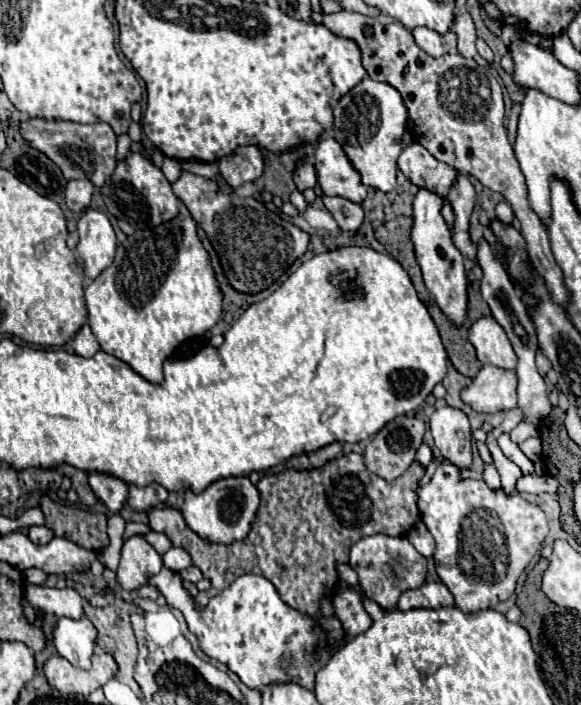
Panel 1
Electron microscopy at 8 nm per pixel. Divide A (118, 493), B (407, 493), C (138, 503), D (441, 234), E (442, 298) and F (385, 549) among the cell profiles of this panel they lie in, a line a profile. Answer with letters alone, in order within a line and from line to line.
A
B
C
D E
F

